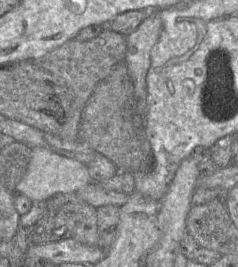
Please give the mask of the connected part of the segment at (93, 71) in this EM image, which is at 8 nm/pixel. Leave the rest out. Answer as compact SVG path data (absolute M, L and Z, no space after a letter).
M103 30L97 37L89 41L78 41L74 38L39 58L27 60L51 73L71 94L70 117L58 133L62 139L79 140L78 130L81 116L89 97L97 84L109 74L113 66L124 61L126 50L126 36L111 30Z

